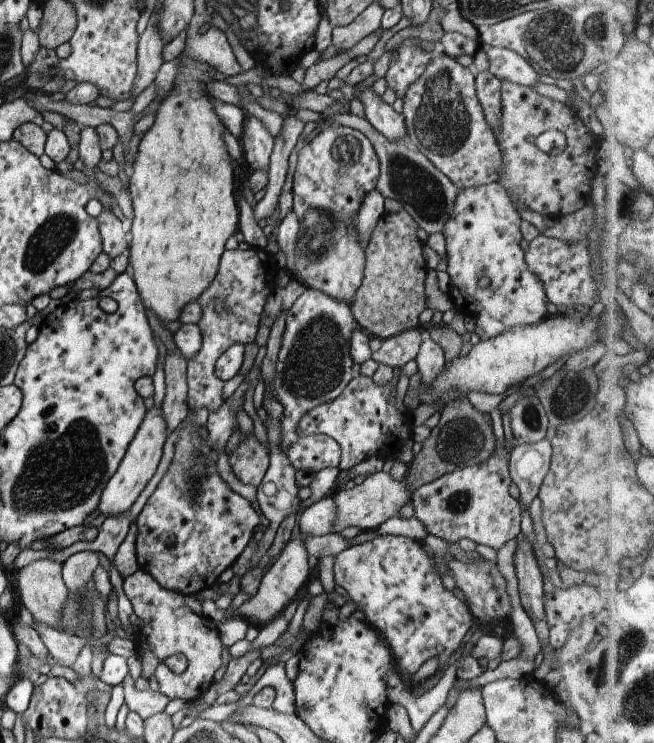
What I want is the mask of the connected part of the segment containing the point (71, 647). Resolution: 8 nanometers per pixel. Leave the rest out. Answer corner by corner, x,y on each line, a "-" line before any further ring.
32,622
31,627
38,632
40,640
46,645
55,663
70,668
74,666
74,662
76,662
76,658
84,646
82,639
76,635
58,631
48,624
38,624
38,622
34,624

